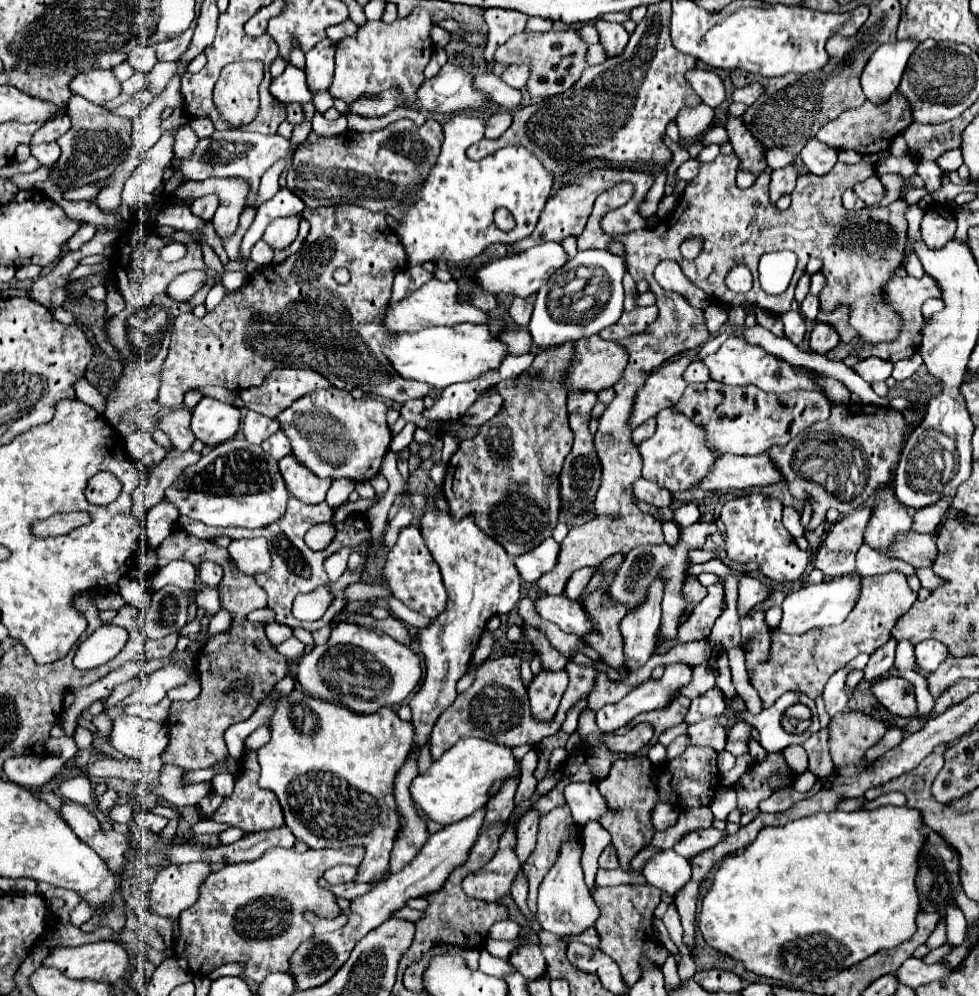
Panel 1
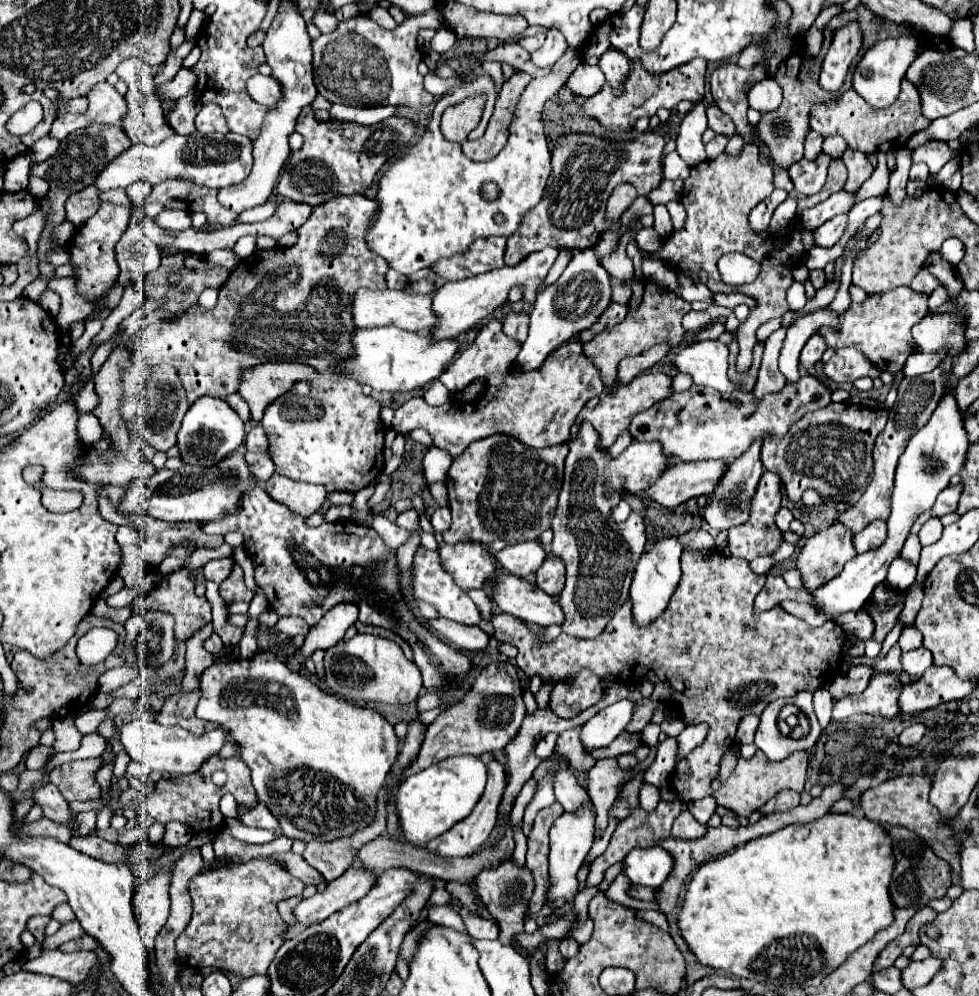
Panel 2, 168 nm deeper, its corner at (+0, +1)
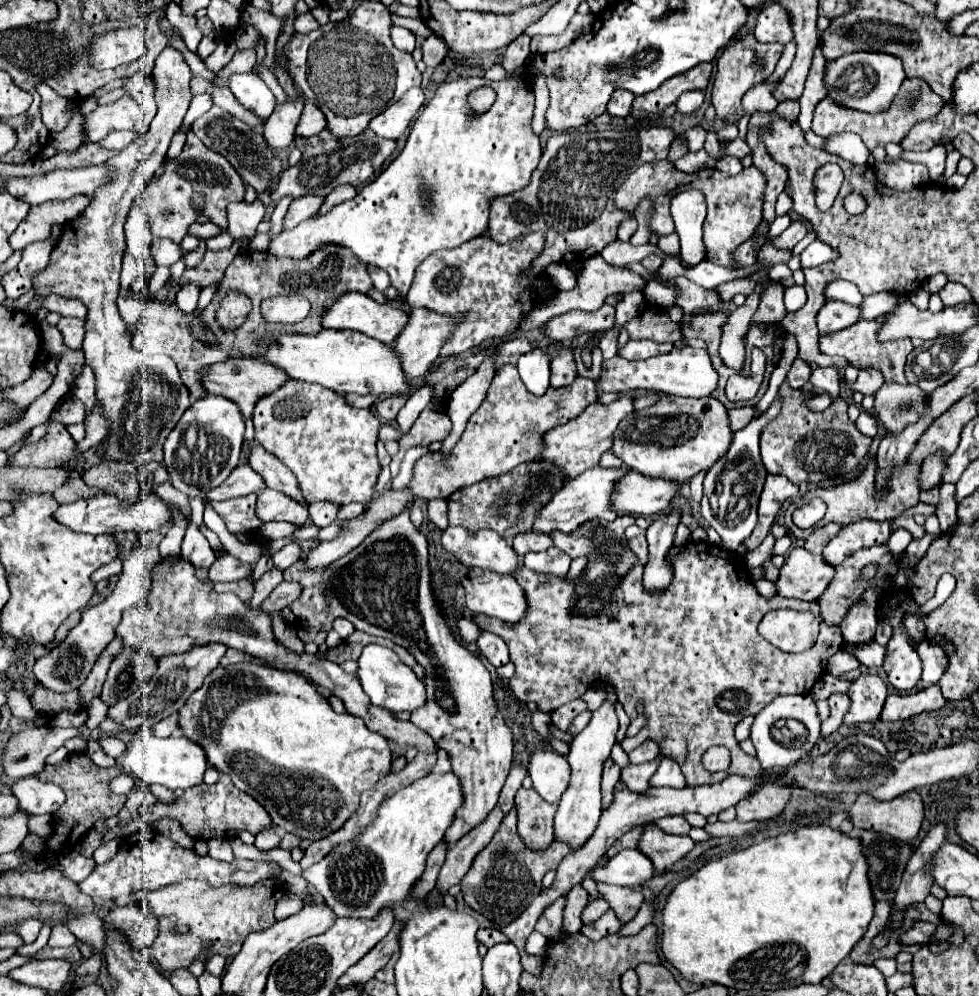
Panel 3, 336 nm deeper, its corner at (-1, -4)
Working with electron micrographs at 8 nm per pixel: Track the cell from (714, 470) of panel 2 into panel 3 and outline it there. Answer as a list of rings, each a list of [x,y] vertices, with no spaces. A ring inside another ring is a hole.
[[[627,472],[615,482],[609,502],[617,516],[659,516],[661,510],[671,506],[671,500],[679,490],[681,486],[669,484],[669,480],[649,480],[647,476]]]

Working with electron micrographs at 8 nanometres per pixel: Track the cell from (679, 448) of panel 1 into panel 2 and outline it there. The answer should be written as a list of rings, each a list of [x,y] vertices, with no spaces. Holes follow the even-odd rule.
[[[634,441],[620,457],[608,463],[608,487],[620,483],[626,491],[642,495],[668,469],[672,459],[658,441]]]

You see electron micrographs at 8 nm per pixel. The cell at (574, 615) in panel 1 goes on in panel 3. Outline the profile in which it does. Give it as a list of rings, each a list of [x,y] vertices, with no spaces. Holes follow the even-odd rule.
[[[471,568],[461,584],[471,612],[481,612],[503,622],[517,622],[525,614],[525,594],[513,576]]]

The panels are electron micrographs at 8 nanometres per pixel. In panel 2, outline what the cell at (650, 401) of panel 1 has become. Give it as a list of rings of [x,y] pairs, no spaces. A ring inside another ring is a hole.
[[[642,373],[642,375],[634,377],[628,385],[620,387],[620,389],[614,393],[614,397],[602,395],[600,403],[598,403],[594,409],[586,409],[586,407],[584,407],[584,409],[580,411],[580,415],[578,415],[576,423],[574,423],[574,427],[572,427],[572,435],[576,435],[578,423],[584,421],[584,419],[588,419],[588,421],[594,425],[594,429],[600,433],[602,447],[610,447],[610,445],[614,445],[614,441],[618,439],[618,435],[628,429],[628,425],[630,425],[630,421],[632,421],[632,417],[634,417],[636,413],[650,409],[654,403],[658,403],[660,399],[664,399],[664,397],[668,397],[668,395],[672,395],[672,377],[670,377],[670,375],[666,375],[666,373]]]

